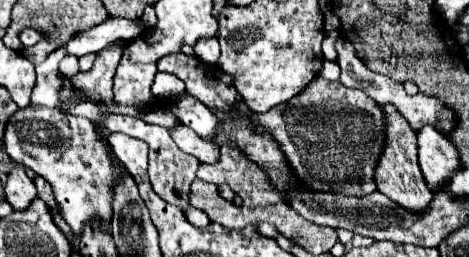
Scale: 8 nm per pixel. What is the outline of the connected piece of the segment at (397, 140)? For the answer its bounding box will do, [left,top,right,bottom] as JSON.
[374,104,434,210]

